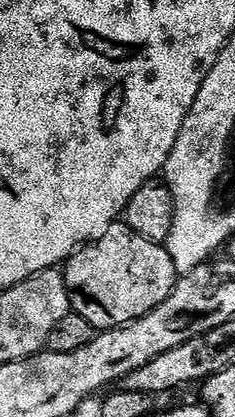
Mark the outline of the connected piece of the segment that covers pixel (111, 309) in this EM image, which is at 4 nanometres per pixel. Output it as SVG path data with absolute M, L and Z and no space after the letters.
M116 223L67 258L63 278L67 284L67 290L71 293L73 312L77 315L85 315L85 319L93 323L96 331L102 331L128 325L130 321L149 315L149 311L165 303L165 299L169 299L169 295L175 290L177 274L173 259L160 242L150 241L137 235L137 231L133 231L125 223Z

